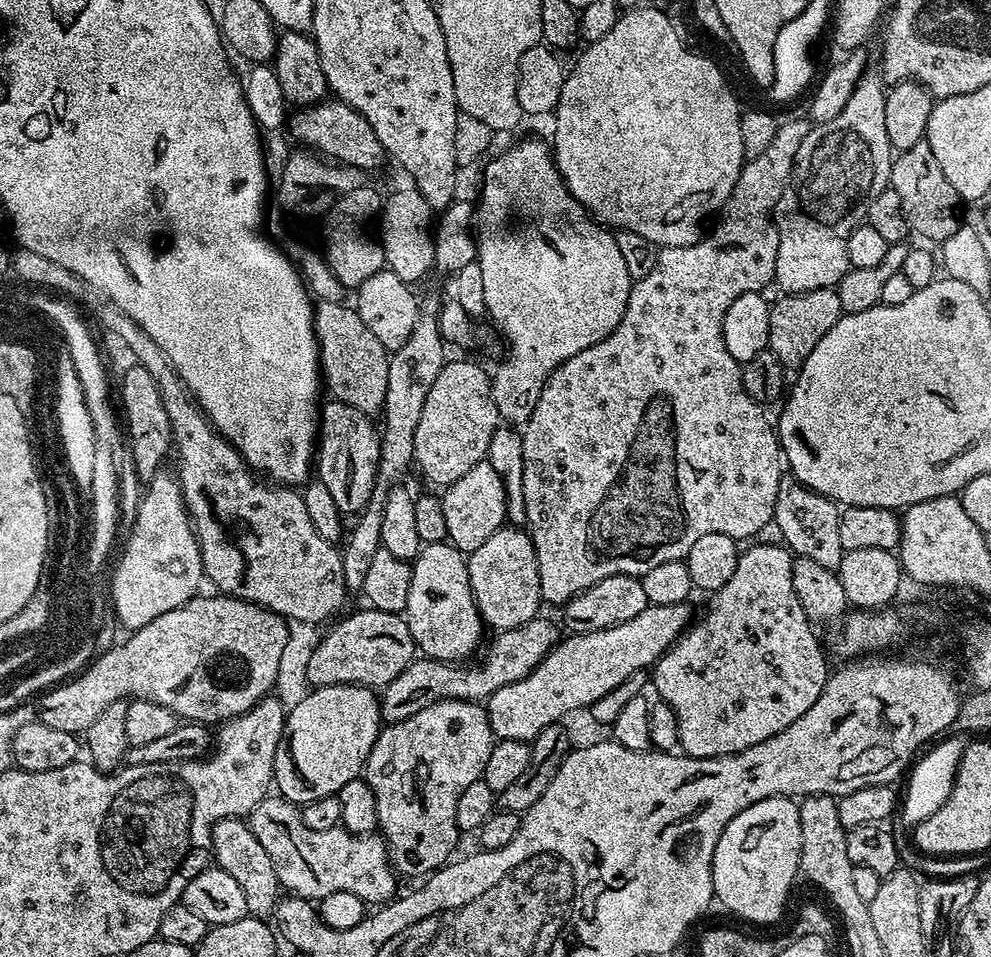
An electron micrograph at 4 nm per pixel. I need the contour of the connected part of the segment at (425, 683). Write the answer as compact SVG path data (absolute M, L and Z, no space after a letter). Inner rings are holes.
M538 614L530 622L517 628L506 628L495 633L496 636L483 649L484 657L481 660L473 659L471 662L445 662L442 660L429 660L417 658L394 682L390 682L382 689L380 696L380 714L388 724L397 724L410 714L418 714L439 700L475 700L487 701L502 686L510 682L518 682L526 678L526 674L533 672L546 658L550 649L558 643L556 628L543 615Z

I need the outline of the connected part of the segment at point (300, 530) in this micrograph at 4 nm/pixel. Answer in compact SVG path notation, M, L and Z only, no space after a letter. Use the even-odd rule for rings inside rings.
M108 310L104 324L136 355L135 363L150 370L150 378L154 378L158 394L162 394L162 406L166 406L166 418L170 418L172 427L174 452L176 448L180 455L178 479L184 495L184 509L188 511L196 541L200 544L205 577L209 581L212 579L213 586L221 588L224 596L249 600L292 622L301 620L304 624L320 624L327 616L335 617L344 599L350 596L342 574L341 549L314 530L314 522L310 522L310 514L306 514L303 495L295 487L273 486L258 478L257 473L241 458L240 451L208 423L208 417L192 399L192 393L174 370L170 358L166 358L162 346L151 340L125 312Z

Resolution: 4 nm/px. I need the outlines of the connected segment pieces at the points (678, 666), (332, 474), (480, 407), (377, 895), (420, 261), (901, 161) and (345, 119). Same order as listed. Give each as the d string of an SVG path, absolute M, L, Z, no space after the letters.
M775 543L756 544L741 551L730 582L722 590L711 593L709 600L712 601L704 617L685 628L651 669L651 687L656 687L660 695L657 697L674 710L679 747L687 755L734 756L750 746L758 746L758 742L766 742L766 738L774 738L774 734L798 722L818 702L826 686L830 667L816 637L817 629L794 592L793 553L783 543Z
M335 398L326 400L318 412L314 468L319 480L326 482L338 510L342 514L359 514L368 507L376 489L376 474L380 471L380 432L377 425L376 428L372 425L375 424L373 417Z
M452 360L434 378L430 394L422 406L422 418L418 418L418 430L414 430L415 467L432 484L447 486L458 482L470 466L481 463L488 455L490 438L501 427L502 417L492 397L492 376L480 364L472 360Z
M269 794L247 817L255 838L269 854L277 878L291 895L319 902L330 894L358 894L365 905L384 906L397 895L398 873L388 857L388 845L379 834L356 836L343 826L310 830L300 817L301 809L279 794Z
M415 187L400 188L392 197L385 199L382 204L382 224L384 220L384 236L382 232L382 243L384 245L384 262L387 271L398 274L404 283L412 286L415 280L420 280L434 268L434 210L426 202L422 193L416 191Z
M927 139L919 140L910 146L910 150L899 153L893 159L890 186L898 193L908 227L915 235L917 232L928 240L943 242L962 225L962 201L958 190L954 190L946 174L942 174L942 166L938 166L938 158L934 158L934 150L930 150Z
M325 98L311 108L299 109L295 114L297 116L293 115L290 120L293 134L304 143L301 145L315 150L319 155L337 164L349 164L351 168L361 170L376 168L386 160L382 142L378 142L378 134L374 134L370 122L366 122L358 110L346 106L340 100Z

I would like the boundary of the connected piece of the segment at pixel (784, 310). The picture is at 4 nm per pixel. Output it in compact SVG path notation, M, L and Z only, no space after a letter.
M835 288L810 290L809 292L789 292L779 297L781 300L770 307L770 334L768 348L784 364L785 369L799 370L810 358L810 350L822 342L822 334L834 326L842 315L842 302L838 300Z

